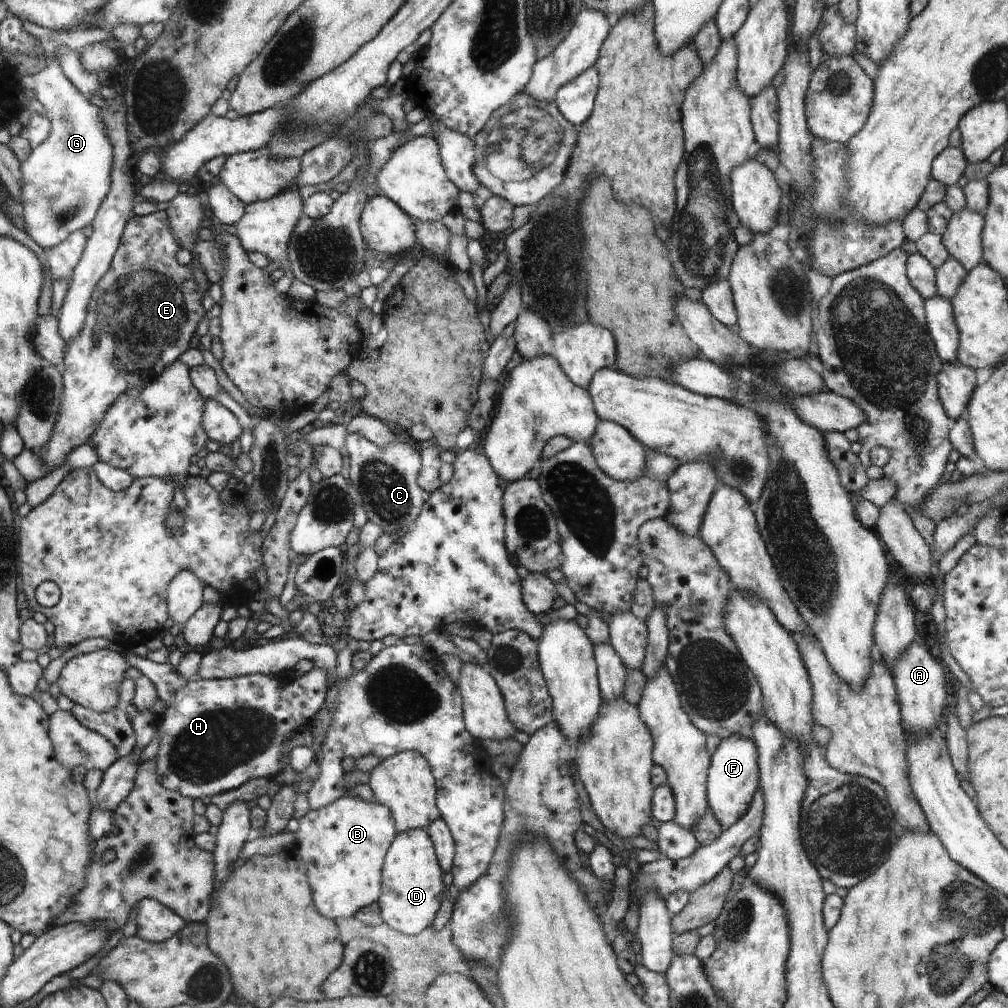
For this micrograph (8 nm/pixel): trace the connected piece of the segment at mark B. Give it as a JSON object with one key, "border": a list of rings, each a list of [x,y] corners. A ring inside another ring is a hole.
{"border":[[[346,795],[299,820],[297,848],[308,872],[313,901],[323,915],[340,923],[380,899],[388,849],[397,837],[396,821],[386,805]]]}

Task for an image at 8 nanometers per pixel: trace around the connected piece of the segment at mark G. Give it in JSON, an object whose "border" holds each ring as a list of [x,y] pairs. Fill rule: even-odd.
{"border":[[[46,56],[46,66],[37,74],[24,76],[24,89],[34,90],[38,102],[46,109],[51,122],[48,138],[31,150],[30,156],[21,162],[23,187],[21,200],[24,230],[34,239],[34,242],[46,249],[64,243],[73,232],[92,224],[101,204],[112,188],[112,170],[114,170],[114,148],[108,138],[104,114],[98,112],[94,104],[90,104],[62,74],[59,62],[53,57]]]}

